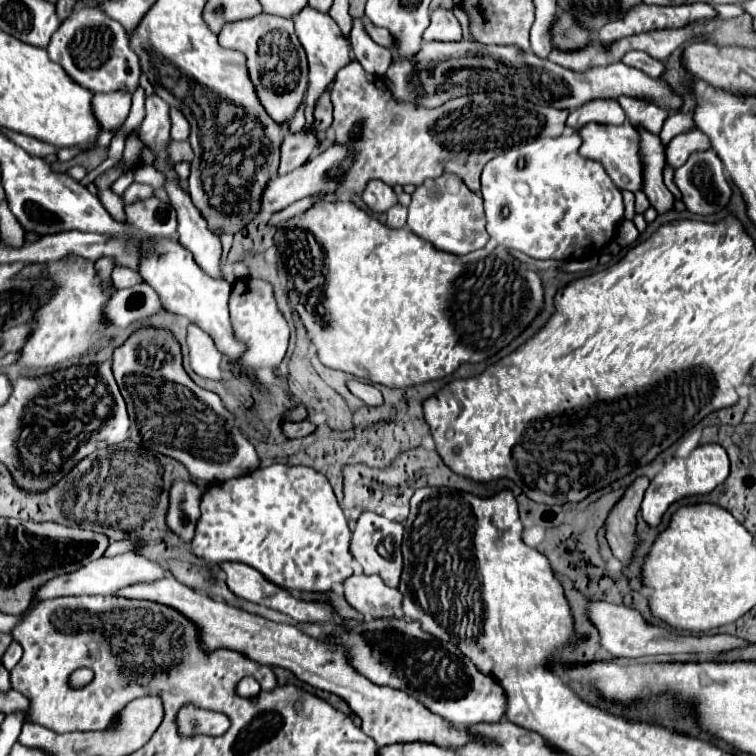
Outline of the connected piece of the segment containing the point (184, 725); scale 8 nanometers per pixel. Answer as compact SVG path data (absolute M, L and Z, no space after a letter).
M184 704L176 716L178 732L184 736L222 736L230 728L230 720L224 714L196 708L194 704Z

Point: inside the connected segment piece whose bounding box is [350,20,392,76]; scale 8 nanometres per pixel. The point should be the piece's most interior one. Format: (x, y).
(375, 59)

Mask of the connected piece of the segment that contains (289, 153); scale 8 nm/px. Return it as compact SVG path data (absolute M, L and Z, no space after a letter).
M314 130L284 136L284 140L280 144L280 168L278 168L278 176L288 174L288 172L300 168L312 154L316 154L318 146L320 144L314 138Z

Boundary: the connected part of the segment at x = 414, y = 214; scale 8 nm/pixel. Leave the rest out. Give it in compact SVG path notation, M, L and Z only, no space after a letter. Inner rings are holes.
M444 174L436 180L426 180L416 188L408 206L408 228L422 240L430 242L436 250L456 256L464 256L484 248L490 238L486 232L482 198L470 192L456 174Z

